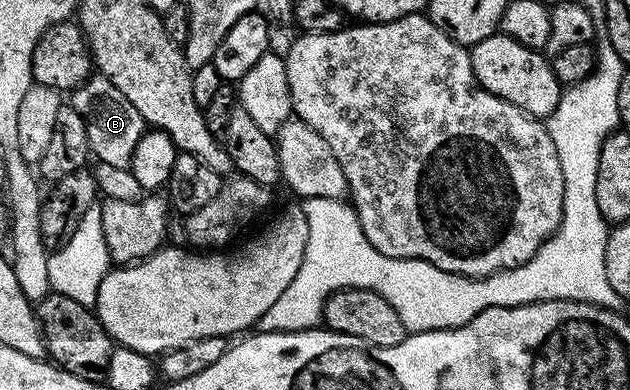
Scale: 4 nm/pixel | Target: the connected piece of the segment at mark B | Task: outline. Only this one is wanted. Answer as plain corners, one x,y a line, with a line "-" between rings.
99,75
91,76
74,89
70,95
72,106
85,121
88,129
89,149
97,162
113,165
117,168
128,169
135,153
135,146
142,139
146,131
146,124
136,105
129,101
116,85
112,85
107,78

